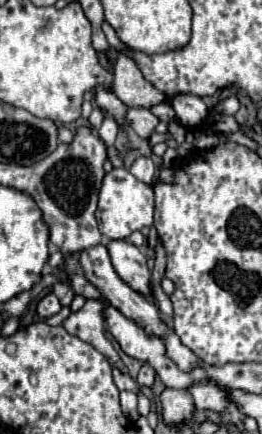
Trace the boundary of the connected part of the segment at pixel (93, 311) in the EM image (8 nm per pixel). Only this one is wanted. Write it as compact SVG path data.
M88 299L84 303L84 307L78 313L72 313L66 321L64 321L64 329L70 335L80 337L82 341L90 343L92 347L96 347L108 361L112 367L116 367L122 373L128 373L126 365L122 363L122 359L118 357L116 349L112 347L112 341L106 339L104 335L104 309L108 307L108 299Z

